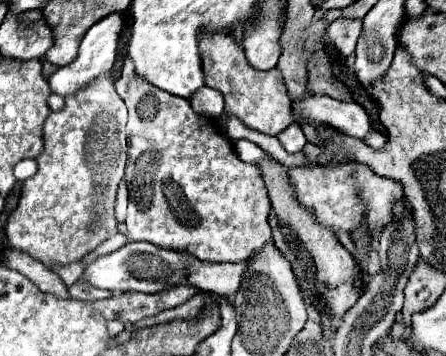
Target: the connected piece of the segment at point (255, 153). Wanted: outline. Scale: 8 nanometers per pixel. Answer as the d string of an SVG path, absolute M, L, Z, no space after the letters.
M239 139L239 141L235 141L235 151L237 151L237 155L243 159L243 161L247 161L247 163L261 163L261 161L265 161L265 157L267 157L267 153L263 151L263 149L259 149L255 143L251 143L251 141L247 141L247 139Z

